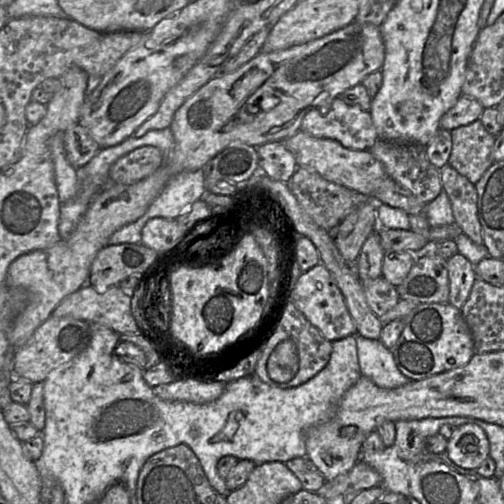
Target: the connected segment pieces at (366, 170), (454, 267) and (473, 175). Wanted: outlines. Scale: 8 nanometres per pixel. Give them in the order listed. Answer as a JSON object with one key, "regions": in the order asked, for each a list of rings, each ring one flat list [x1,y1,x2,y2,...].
{"regions":[[[301,130,282,142,294,154,298,166,314,170,324,179,364,194,370,199,373,199,381,179,387,176,383,165,369,150,345,148,336,140,317,138]],[[456,253,447,260,449,278,448,303,461,309,476,280,476,274,472,263,462,254]],[[479,119,450,132,452,146,448,164,476,184,493,163,495,136,486,131]]]}

